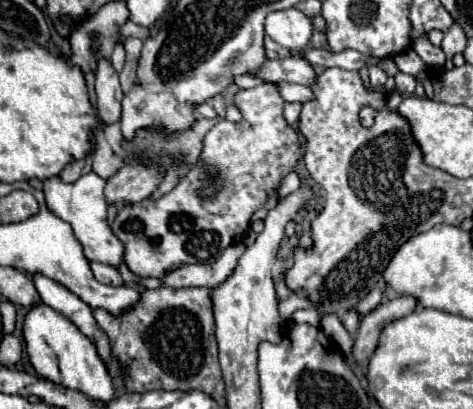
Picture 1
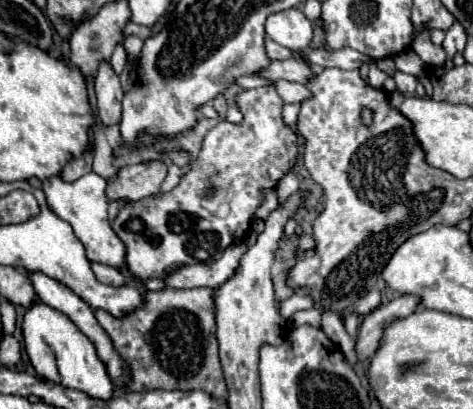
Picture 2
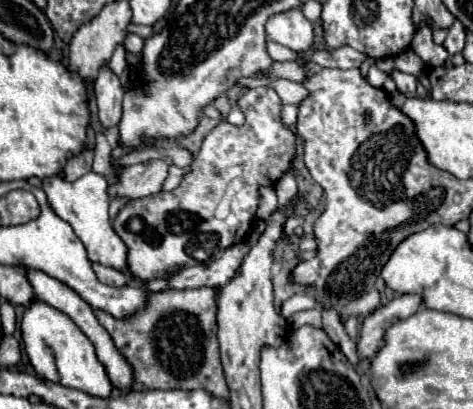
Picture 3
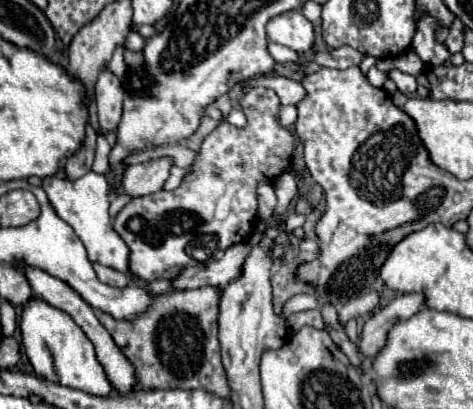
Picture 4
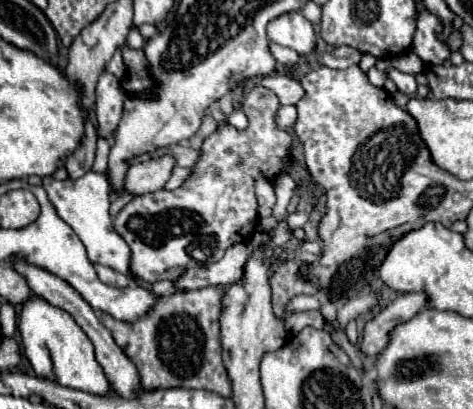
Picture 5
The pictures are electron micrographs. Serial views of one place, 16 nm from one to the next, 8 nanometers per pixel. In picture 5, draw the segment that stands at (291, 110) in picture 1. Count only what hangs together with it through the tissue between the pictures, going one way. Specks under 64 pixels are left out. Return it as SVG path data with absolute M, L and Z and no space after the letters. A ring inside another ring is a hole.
M280 106L276 112L276 126L280 130L292 128L296 122L296 108L294 106Z

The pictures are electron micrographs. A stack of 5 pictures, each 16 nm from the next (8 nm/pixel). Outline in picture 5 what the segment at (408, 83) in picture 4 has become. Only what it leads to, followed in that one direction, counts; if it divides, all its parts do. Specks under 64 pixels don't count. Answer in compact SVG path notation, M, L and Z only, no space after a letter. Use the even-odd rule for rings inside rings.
M388 68L386 74L388 74L388 78L398 86L400 92L404 92L404 94L408 94L408 96L414 96L414 94L416 94L416 86L418 86L418 84L416 84L416 80L414 80L412 74L404 74L404 72L396 70L396 68Z

